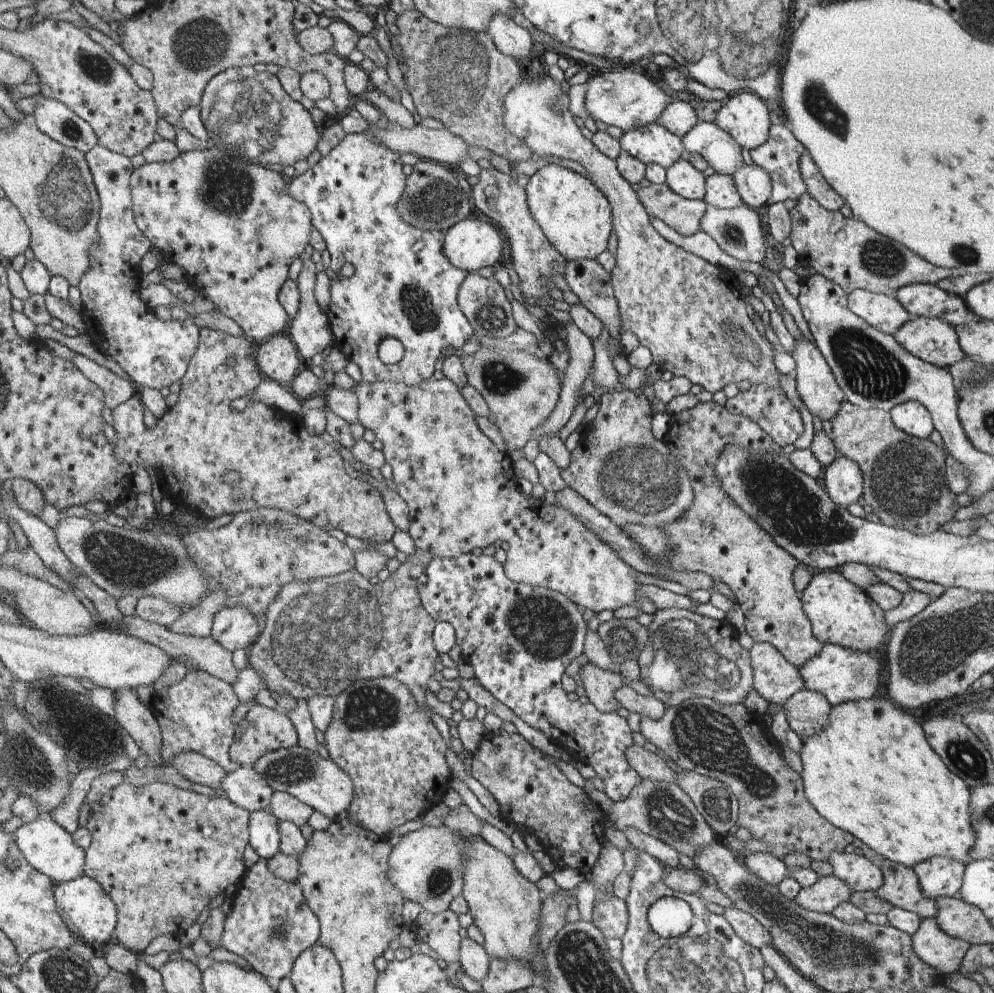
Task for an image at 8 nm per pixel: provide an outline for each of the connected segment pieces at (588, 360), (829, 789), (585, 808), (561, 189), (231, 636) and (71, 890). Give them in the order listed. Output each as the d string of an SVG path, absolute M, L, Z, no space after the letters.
M566 322L564 328L568 334L566 345L570 354L570 364L563 372L559 404L551 418L536 429L536 436L533 438L538 438L538 436L544 438L546 434L559 434L560 429L568 422L579 403L580 389L595 361L593 340L572 322Z
M874 696L871 700L858 700L858 702L848 702L840 704L840 706L834 706L832 712L830 712L830 724L824 728L824 732L803 740L799 753L802 761L800 777L805 787L806 798L808 798L810 804L830 824L860 839L864 845L874 850L878 855L896 862L896 864L902 864L906 868L913 868L922 861L936 857L958 860L962 864L966 864L970 860L969 854L974 848L974 844L976 844L976 832L974 832L972 822L970 822L970 789L962 778L946 768L942 758L928 744L922 726L910 714L906 714L902 707L896 706L890 700L880 698L880 696Z
M486 732L480 750L496 748L500 752L478 752L469 757L472 760L472 776L496 799L501 819L519 832L535 835L546 846L546 852L554 862L586 876L592 866L598 864L606 826L604 812L584 790L568 782L550 758L546 758L520 734Z
M548 164L528 178L526 198L531 216L567 261L596 259L606 250L612 232L611 204L588 178L558 164Z
M246 606L224 607L214 614L211 637L230 653L249 650L260 634L257 618Z
M83 875L79 879L58 883L56 905L59 906L59 913L67 922L68 929L80 942L100 950L114 939L115 929L118 927L118 906L104 893L103 886L98 881Z

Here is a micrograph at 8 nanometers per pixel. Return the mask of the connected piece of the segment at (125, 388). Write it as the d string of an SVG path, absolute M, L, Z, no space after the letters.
M74 353L74 365L78 366L80 370L91 381L95 381L100 386L100 389L104 390L107 394L107 406L112 412L124 402L134 398L136 395L135 390L132 388L131 382L119 378L116 374L110 372L106 368L102 368L100 364L82 356L82 354Z

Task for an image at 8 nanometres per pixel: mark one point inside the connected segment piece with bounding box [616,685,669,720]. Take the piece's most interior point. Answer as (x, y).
(652, 706)

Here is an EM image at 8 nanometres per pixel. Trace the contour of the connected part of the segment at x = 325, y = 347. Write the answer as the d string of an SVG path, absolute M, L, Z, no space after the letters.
M311 259L303 264L297 281L300 294L299 312L291 318L291 326L287 328L287 333L295 341L300 356L310 363L314 355L324 355L332 348L333 333L328 313L321 310L314 296L316 266Z

